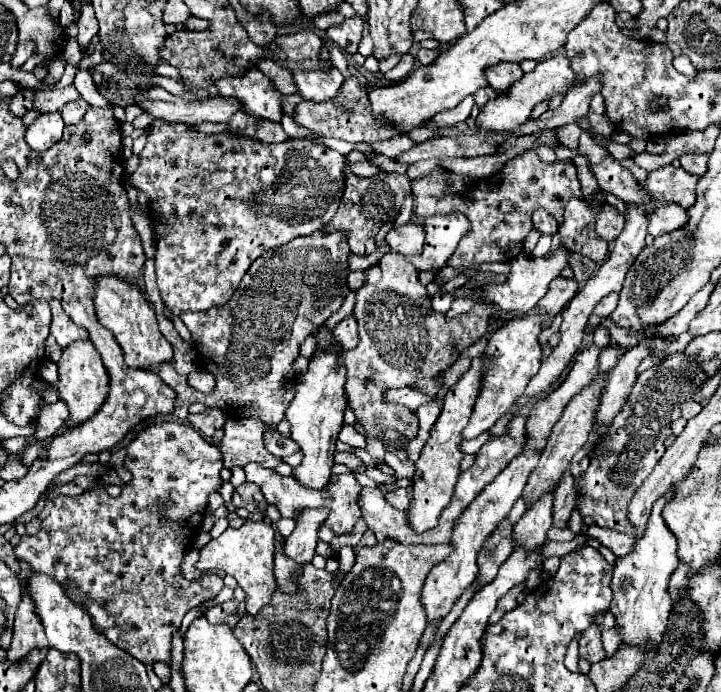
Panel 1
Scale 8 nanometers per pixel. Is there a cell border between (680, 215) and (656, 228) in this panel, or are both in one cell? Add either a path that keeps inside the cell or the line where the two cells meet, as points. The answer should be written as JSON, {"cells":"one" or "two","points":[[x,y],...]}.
{"cells":"one","points":[[668,225]]}

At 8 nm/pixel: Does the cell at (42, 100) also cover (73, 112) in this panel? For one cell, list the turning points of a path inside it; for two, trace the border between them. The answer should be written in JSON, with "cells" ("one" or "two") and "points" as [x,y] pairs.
{"cells":"two","points":[[59,111],[61,110],[61,108],[63,108],[63,106],[65,106],[65,104],[78,100],[80,97]]}

